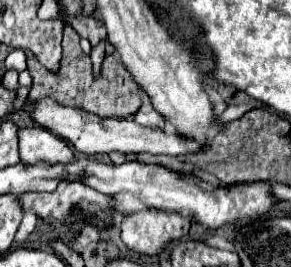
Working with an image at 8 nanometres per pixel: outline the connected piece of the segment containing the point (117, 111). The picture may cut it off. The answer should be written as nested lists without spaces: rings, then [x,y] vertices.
[[[66,23],[64,25],[64,39],[62,39],[62,63],[58,71],[48,71],[44,69],[34,55],[28,55],[28,71],[34,79],[32,91],[28,93],[28,103],[38,103],[40,99],[56,99],[58,103],[64,103],[66,107],[76,107],[84,109],[90,113],[96,113],[100,117],[128,117],[138,111],[140,107],[140,97],[138,97],[138,85],[132,81],[132,75],[120,61],[116,53],[106,55],[100,77],[92,77],[92,63],[90,57],[82,53],[78,45],[78,33]]]

